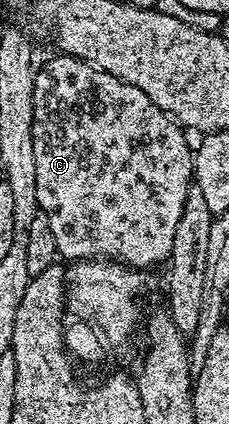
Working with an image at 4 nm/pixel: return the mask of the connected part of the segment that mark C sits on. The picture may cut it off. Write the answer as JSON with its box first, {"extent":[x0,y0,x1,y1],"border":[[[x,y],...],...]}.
{"extent":[33,53,193,269],"border":[[[55,53],[47,63],[44,71],[35,71],[35,92],[33,93],[33,148],[36,161],[37,201],[40,212],[49,217],[49,230],[53,232],[53,241],[57,241],[57,249],[67,261],[81,259],[97,259],[122,263],[132,269],[148,269],[158,263],[166,264],[173,249],[173,233],[177,233],[177,221],[181,221],[181,209],[185,209],[185,201],[189,189],[193,185],[193,147],[187,144],[184,128],[172,119],[166,111],[161,110],[141,89],[113,77],[109,73],[99,71],[72,55]]]}

